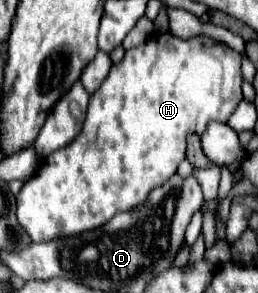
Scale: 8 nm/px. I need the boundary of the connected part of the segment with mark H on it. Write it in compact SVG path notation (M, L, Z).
M162 33L126 51L122 63L110 69L106 81L90 97L82 133L68 147L48 155L36 175L24 181L16 195L16 219L34 243L44 243L54 237L72 237L88 229L98 229L116 213L140 205L152 189L176 173L178 163L186 157L188 131L202 133L208 121L226 123L242 101L240 85L240 53L204 35L184 41L170 33Z

